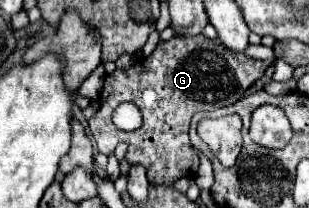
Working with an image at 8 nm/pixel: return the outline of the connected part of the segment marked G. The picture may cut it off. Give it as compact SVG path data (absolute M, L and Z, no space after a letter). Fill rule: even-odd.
M175 35L169 41L159 41L155 51L147 59L135 61L129 69L115 69L115 73L105 77L105 85L99 95L101 109L89 119L89 129L97 141L97 149L99 149L99 153L111 157L119 143L127 143L127 147L129 147L127 155L125 155L127 163L143 165L147 169L149 183L153 183L153 185L171 185L179 177L195 177L195 173L199 169L199 157L189 147L189 123L191 123L193 113L215 111L219 107L227 107L227 105L239 101L243 97L243 93L257 79L263 77L267 67L269 67L269 63L255 61L241 53L233 53L233 51L225 49L225 45L221 45L219 39L211 39L211 43L209 43L209 39L203 35L195 35L195 37ZM125 101L135 103L143 115L143 125L135 131L121 131L111 121L111 115L117 109L117 105L121 105Z

